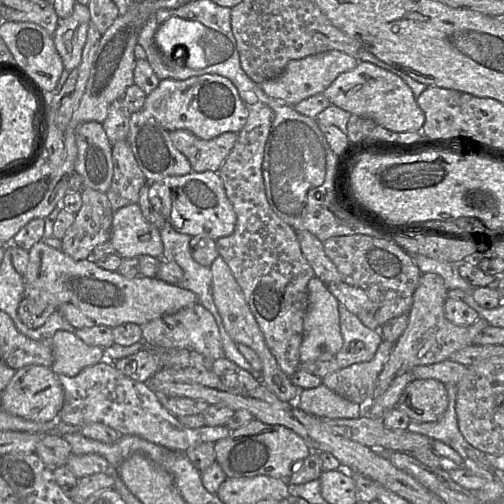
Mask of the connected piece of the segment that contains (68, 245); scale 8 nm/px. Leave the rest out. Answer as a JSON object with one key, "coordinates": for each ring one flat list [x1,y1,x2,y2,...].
{"coordinates":[[84,188,82,206,75,220,61,239,60,249,75,260,91,258,93,249,108,242,114,210,104,192]]}

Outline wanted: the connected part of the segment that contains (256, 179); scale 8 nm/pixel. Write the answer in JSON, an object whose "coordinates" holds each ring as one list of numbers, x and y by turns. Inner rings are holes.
{"coordinates":[[246,103,247,121,217,172,237,216,234,232,216,240,219,256,230,267,280,368,288,376,299,370,308,282,314,271,302,254,296,231,270,207,262,174,264,148,274,118,264,103]]}

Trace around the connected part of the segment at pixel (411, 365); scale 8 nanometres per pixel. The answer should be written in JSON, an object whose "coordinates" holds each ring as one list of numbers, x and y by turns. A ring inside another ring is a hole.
{"coordinates":[[421,274,408,313,408,325,395,343,378,377,372,400,364,408,379,398,396,377,412,371,417,366,432,365,450,359,454,352,472,345,475,336,489,326,487,321,480,317,469,326,457,326,451,323,444,313,447,291,448,289,443,280,437,274]]}

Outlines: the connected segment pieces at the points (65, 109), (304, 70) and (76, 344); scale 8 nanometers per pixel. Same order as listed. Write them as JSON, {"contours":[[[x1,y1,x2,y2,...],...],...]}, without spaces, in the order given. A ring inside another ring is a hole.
{"contours":[[[91,24,85,46,82,51,81,61,72,71,63,72,57,88,53,92,45,92,47,96,47,112,48,112,48,136,46,139,45,152,42,160,47,160,53,165,60,165,63,162,64,149,64,132,73,116,74,111,84,94,88,78,90,76,94,55,98,48,101,34,96,27]],[[338,50,314,54,291,60,279,76,264,81,261,88,268,96,294,106,304,99,322,94,340,74,353,70,358,64,357,57]],[[59,330,50,341,54,361,52,370,73,377,83,369,107,360,106,349,84,343,74,332]]]}

